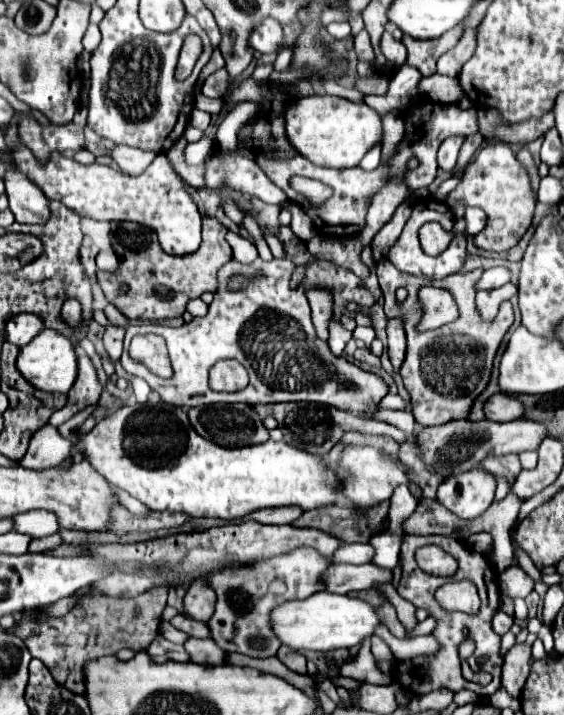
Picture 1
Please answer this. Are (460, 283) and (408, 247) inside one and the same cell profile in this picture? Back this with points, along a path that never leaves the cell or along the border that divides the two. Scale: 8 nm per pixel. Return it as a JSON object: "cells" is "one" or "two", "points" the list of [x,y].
{"cells":"two","points":[[389,261],[406,275],[420,279],[439,281],[444,280],[447,276],[461,273]]}

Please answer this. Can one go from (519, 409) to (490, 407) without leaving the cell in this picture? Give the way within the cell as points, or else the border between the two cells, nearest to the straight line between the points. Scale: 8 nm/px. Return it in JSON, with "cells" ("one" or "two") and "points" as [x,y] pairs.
{"cells":"one","points":[[505,409]]}

